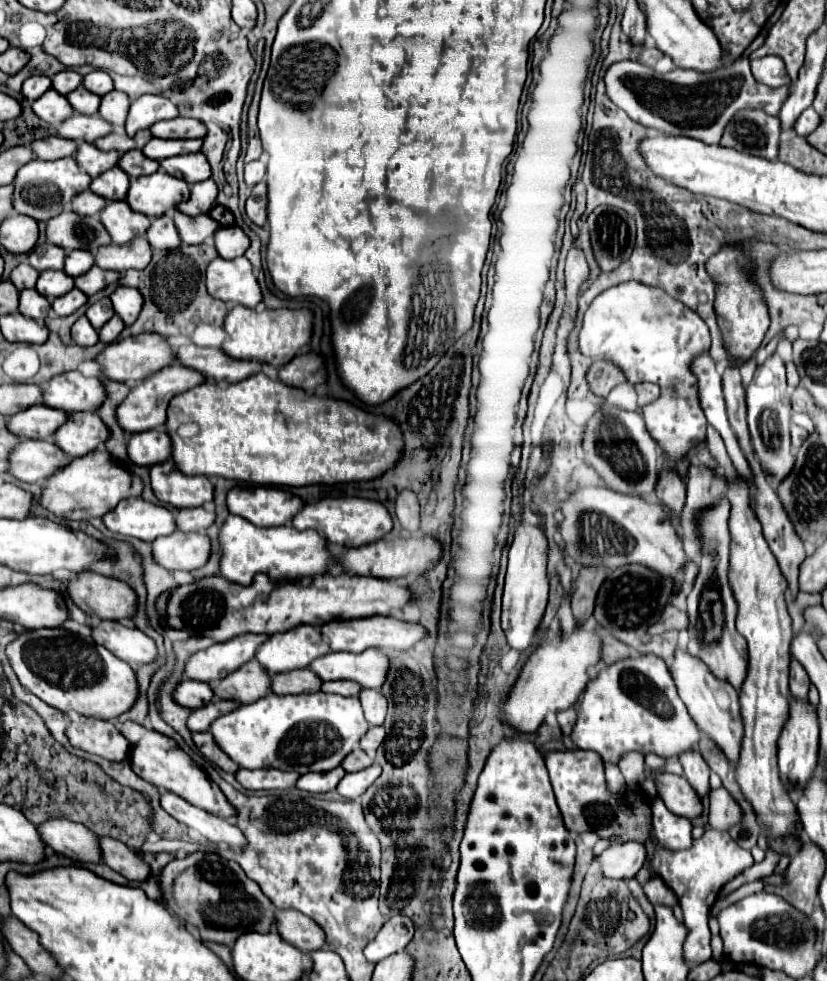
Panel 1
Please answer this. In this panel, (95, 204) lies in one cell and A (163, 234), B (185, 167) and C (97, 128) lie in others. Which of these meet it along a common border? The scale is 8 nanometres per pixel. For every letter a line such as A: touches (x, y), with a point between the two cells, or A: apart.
A: apart
B: apart
C: apart

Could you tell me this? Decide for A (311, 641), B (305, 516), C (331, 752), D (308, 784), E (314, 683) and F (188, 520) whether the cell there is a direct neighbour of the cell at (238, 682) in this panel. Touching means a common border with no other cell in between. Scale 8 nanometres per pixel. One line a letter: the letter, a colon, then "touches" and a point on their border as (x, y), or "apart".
A: touches (262, 666)
B: apart
C: touches (254, 700)
D: apart
E: touches (269, 683)
F: apart

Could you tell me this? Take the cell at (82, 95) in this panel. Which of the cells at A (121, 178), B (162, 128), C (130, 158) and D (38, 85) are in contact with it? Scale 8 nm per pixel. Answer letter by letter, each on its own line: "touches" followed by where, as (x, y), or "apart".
A: apart
B: apart
C: apart
D: apart

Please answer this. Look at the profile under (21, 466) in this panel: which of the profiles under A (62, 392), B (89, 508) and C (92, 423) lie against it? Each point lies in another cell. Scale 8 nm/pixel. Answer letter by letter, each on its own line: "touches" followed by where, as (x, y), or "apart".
A: apart
B: touches (54, 472)
C: touches (62, 450)

